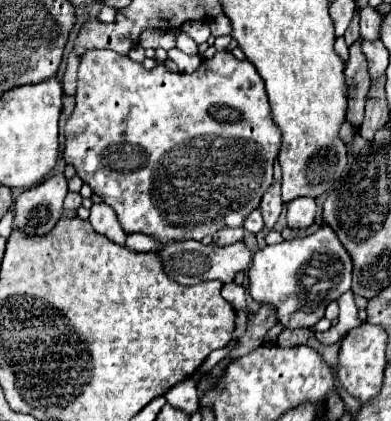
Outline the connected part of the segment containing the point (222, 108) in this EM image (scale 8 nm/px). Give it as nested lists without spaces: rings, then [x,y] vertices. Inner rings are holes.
[[[91,49],[81,57],[79,73],[77,73],[77,93],[75,93],[75,107],[73,113],[65,121],[65,161],[77,169],[77,175],[97,193],[109,207],[115,209],[117,219],[125,233],[145,233],[157,237],[161,243],[165,241],[181,241],[181,239],[195,239],[201,241],[207,235],[215,235],[219,229],[225,227],[243,227],[247,215],[259,209],[259,201],[267,193],[273,183],[273,163],[279,153],[281,133],[273,125],[269,117],[269,101],[265,93],[265,85],[255,71],[255,67],[243,59],[235,59],[233,53],[223,51],[215,53],[211,59],[203,59],[199,69],[191,75],[173,73],[165,65],[157,65],[147,71],[141,63],[131,61],[119,53],[107,49]]]

